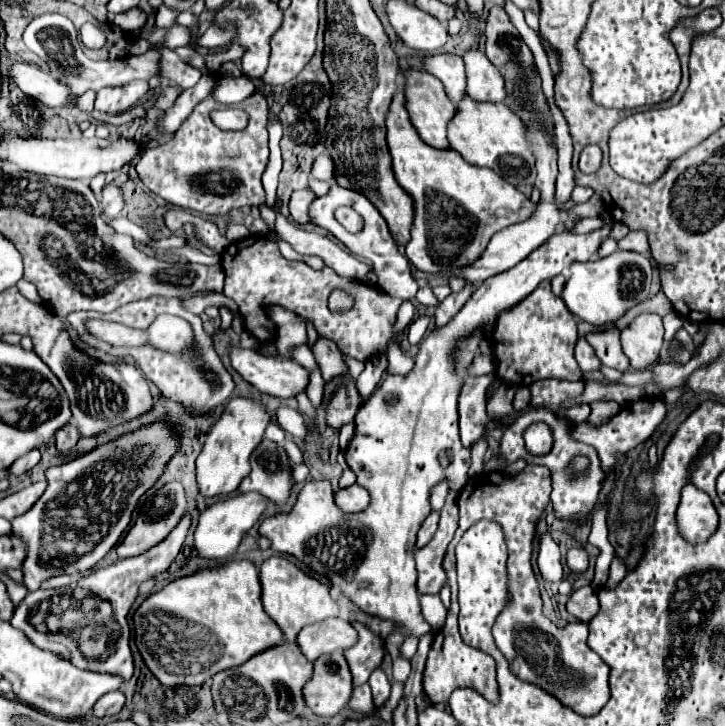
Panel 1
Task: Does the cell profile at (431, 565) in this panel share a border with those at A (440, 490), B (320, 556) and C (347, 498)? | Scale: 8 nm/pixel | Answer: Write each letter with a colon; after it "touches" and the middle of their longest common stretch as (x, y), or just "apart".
A: touches (445, 499)
B: touches (416, 571)
C: apart

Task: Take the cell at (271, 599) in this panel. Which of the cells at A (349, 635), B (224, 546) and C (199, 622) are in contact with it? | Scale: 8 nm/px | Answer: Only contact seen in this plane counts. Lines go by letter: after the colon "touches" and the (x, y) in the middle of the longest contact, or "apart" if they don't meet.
A: touches (314, 623)
B: apart
C: touches (265, 610)

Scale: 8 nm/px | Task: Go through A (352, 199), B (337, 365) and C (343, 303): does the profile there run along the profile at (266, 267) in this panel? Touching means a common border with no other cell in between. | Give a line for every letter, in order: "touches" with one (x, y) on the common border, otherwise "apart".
A: touches (388, 293)
B: touches (334, 342)
C: touches (345, 293)

